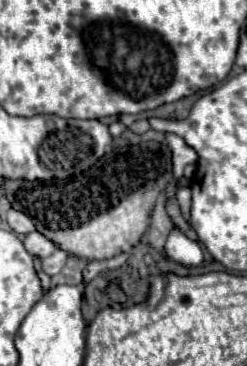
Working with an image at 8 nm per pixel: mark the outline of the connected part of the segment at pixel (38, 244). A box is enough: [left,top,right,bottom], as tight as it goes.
[24,232,56,258]

